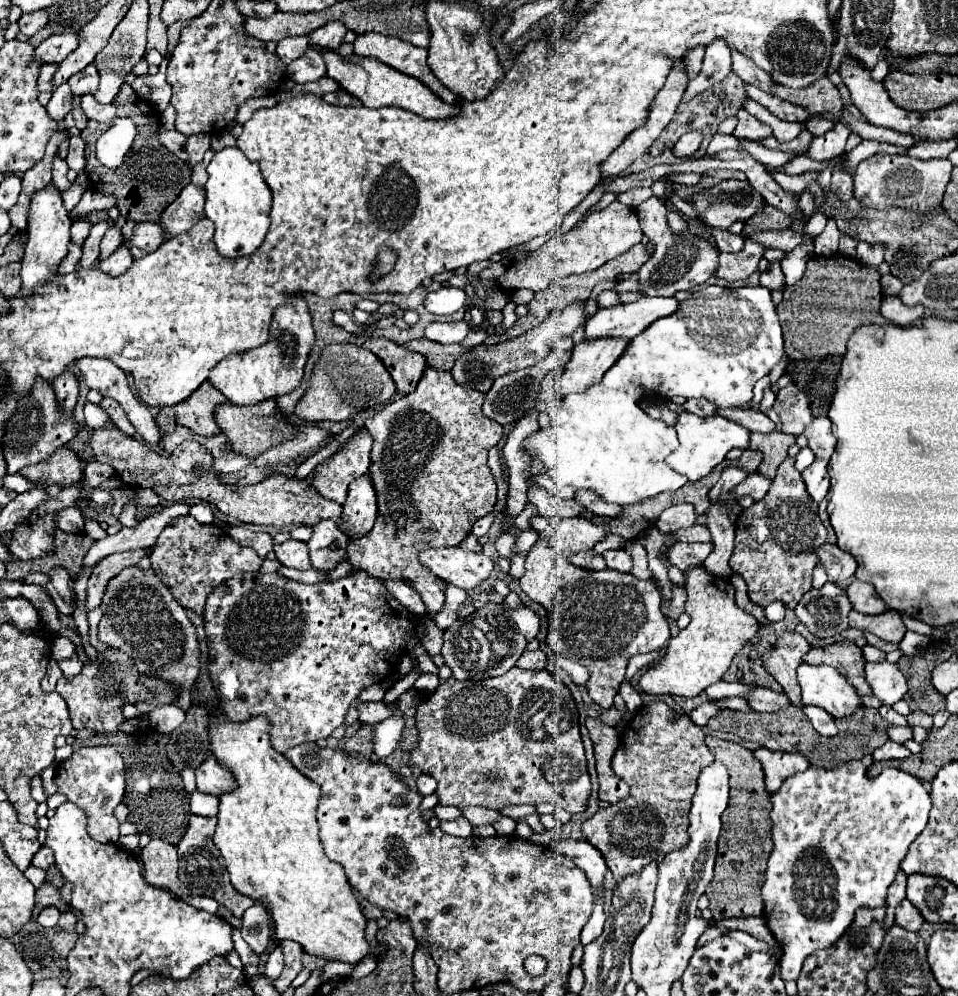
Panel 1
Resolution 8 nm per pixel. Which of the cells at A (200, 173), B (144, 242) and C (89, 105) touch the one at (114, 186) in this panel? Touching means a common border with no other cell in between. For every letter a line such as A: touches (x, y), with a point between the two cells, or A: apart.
A: touches (190, 176)
B: touches (147, 221)
C: touches (115, 108)

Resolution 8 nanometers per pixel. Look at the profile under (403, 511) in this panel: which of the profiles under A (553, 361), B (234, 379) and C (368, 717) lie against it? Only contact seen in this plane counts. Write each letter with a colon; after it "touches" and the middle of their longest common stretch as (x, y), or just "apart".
A: touches (487, 416)
B: apart
C: apart

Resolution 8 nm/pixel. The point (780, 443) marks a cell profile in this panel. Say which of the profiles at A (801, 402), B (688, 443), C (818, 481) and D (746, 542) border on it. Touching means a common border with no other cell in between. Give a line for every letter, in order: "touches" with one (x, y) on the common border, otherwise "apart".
A: touches (786, 432)
B: touches (748, 439)
C: apart
D: touches (778, 466)

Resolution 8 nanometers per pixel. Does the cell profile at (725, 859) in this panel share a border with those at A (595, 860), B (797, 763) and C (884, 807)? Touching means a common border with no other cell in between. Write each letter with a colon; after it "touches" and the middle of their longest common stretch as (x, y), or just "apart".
A: apart
B: touches (762, 771)
C: touches (769, 854)

